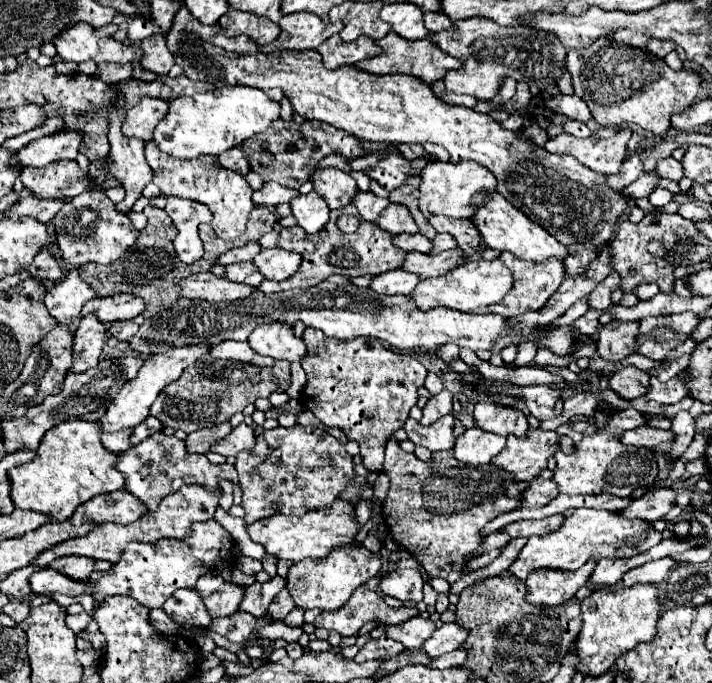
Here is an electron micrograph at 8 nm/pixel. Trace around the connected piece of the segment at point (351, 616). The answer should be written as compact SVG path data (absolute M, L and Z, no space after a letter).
M362 585L352 593L352 599L348 599L348 603L338 611L322 611L316 617L314 627L324 627L328 631L338 631L342 637L350 637L356 635L366 623L382 621L380 627L370 631L370 635L376 639L384 635L384 627L388 623L402 623L404 619L416 615L416 607L390 607L384 603L382 597Z

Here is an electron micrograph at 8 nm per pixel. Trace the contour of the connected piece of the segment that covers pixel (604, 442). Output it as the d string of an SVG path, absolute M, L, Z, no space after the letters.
M626 409L616 415L612 415L610 423L604 429L598 429L594 435L586 435L580 443L576 443L572 453L558 451L554 455L556 469L554 469L554 481L558 485L558 491L564 495L600 495L610 493L616 497L630 497L630 493L638 487L646 487L656 481L658 477L658 463L646 461L648 457L654 457L652 451L644 447L632 447L620 443L620 433L628 429L636 429L646 425L646 417L638 413L636 409Z

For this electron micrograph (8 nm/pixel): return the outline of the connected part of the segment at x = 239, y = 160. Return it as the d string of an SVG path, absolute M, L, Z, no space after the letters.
M232 149L232 151L226 151L226 153L220 153L218 155L218 163L226 169L234 169L234 171L240 171L240 173L246 173L246 159L244 159L244 153L240 153L238 149Z

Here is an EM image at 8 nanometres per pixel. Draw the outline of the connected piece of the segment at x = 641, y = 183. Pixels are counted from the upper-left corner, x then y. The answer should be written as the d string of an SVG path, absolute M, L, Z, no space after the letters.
M652 171L652 173L642 173L634 183L630 183L628 187L622 189L622 195L626 199L640 199L640 197L648 197L654 189L656 189L656 183L658 183L658 175Z

